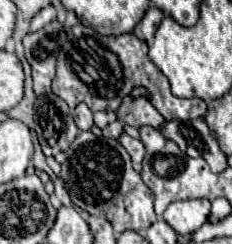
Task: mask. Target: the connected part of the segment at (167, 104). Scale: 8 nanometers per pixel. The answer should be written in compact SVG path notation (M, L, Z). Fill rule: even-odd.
M75 24L67 30L67 42L57 58L57 76L53 80L53 92L61 96L69 108L85 102L93 112L117 110L121 100L135 88L143 86L151 93L151 103L165 120L195 120L203 118L207 106L201 98L177 98L173 96L166 76L149 60L147 42L135 34L103 36L91 26Z

